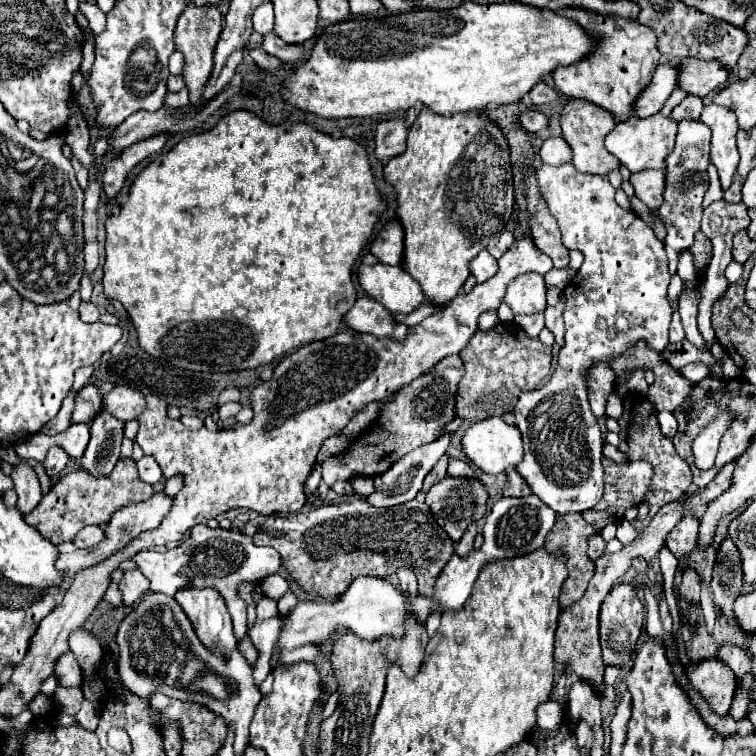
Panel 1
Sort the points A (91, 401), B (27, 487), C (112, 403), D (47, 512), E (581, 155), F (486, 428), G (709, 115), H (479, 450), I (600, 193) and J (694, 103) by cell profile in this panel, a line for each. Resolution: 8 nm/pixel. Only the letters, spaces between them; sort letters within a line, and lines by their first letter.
A
B
C
D
E
F H
G
I
J

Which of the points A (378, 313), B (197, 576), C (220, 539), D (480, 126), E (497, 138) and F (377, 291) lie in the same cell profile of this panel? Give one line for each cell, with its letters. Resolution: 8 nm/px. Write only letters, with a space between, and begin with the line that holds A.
A
B C
D E
F

